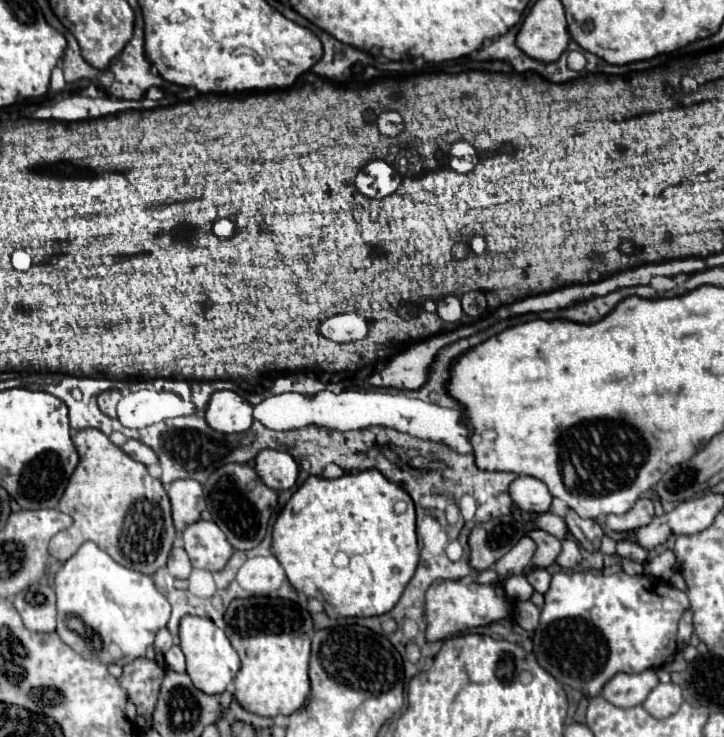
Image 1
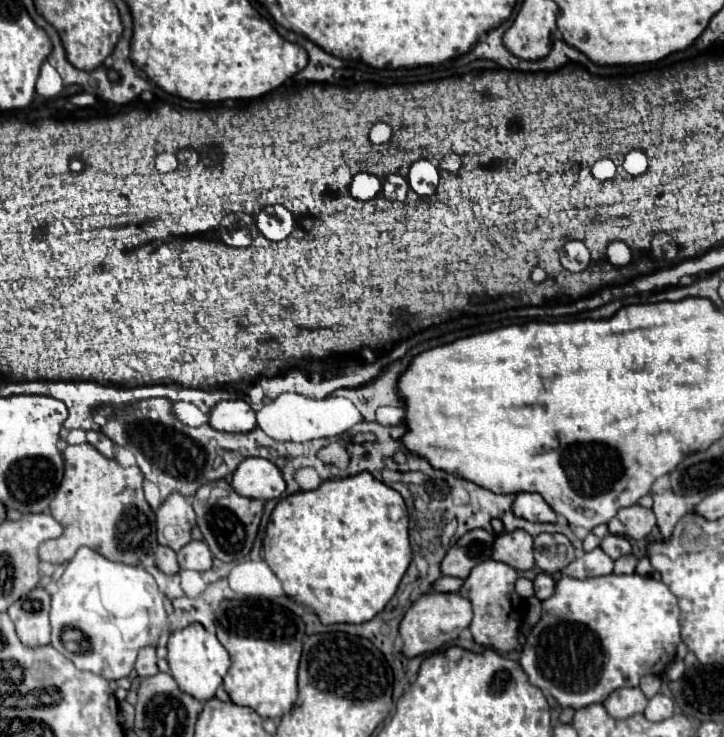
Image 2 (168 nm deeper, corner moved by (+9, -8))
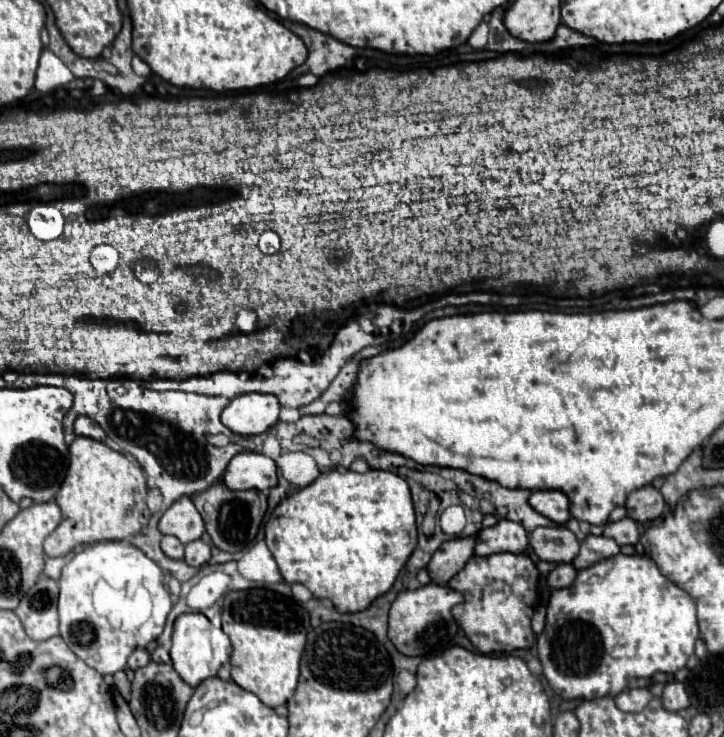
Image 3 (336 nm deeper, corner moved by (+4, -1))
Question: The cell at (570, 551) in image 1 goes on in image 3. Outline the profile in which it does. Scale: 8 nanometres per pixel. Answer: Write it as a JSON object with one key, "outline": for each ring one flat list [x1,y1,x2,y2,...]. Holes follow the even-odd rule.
{"outline":[[551,526,551,528,535,528,529,536,529,542,543,562,573,562,579,554,579,542,571,530,565,526]]}

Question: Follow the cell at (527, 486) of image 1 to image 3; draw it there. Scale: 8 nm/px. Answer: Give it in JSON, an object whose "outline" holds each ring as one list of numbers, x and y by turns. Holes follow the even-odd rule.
{"outline":[[539,490,533,492,529,498,529,504,543,516,551,518,555,524,565,524,569,514,569,498,559,490]]}

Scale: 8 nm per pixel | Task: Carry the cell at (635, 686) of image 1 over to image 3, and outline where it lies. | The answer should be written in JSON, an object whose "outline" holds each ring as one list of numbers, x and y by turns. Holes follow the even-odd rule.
{"outline":[[631,688,631,690,623,690,613,700,615,700,617,708,623,712,641,712,649,704,651,698,653,696,647,688]]}

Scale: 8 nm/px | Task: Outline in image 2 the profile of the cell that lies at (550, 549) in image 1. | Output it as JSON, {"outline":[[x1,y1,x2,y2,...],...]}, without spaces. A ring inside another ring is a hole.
{"outline":[[516,529,512,533,502,533,494,543,492,559,508,563,516,571,528,571,536,565,532,545,534,537,522,529]]}

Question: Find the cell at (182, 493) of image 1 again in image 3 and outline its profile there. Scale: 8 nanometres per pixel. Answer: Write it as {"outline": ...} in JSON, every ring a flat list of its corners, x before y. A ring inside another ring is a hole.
{"outline":[[183,496,179,498,159,520,159,530,161,534,173,534,177,536,183,544,189,544,205,532,201,514,197,512,195,504,191,498]]}

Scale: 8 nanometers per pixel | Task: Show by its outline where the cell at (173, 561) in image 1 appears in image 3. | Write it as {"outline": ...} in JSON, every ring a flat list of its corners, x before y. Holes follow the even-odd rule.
{"outline":[[163,536,161,538,161,550,169,556,169,558,175,558,175,560,183,560,183,544,175,538,175,536]]}

